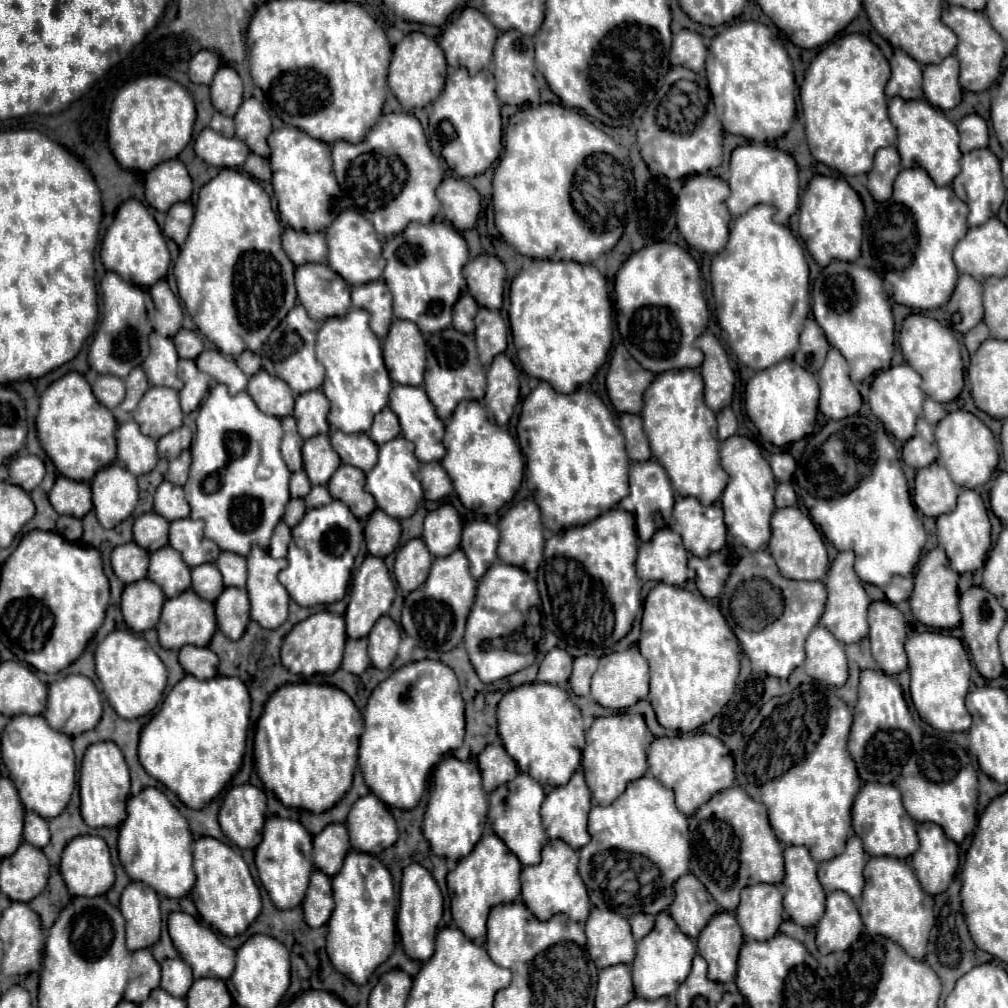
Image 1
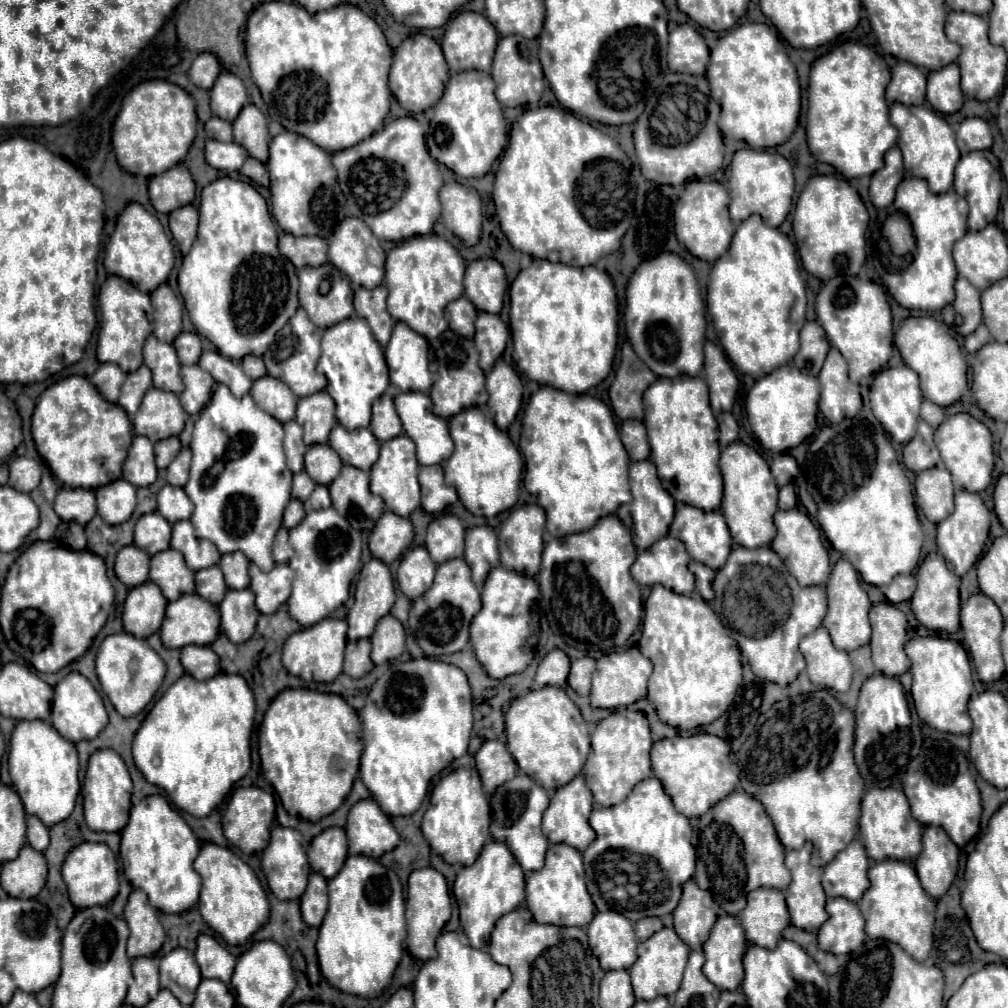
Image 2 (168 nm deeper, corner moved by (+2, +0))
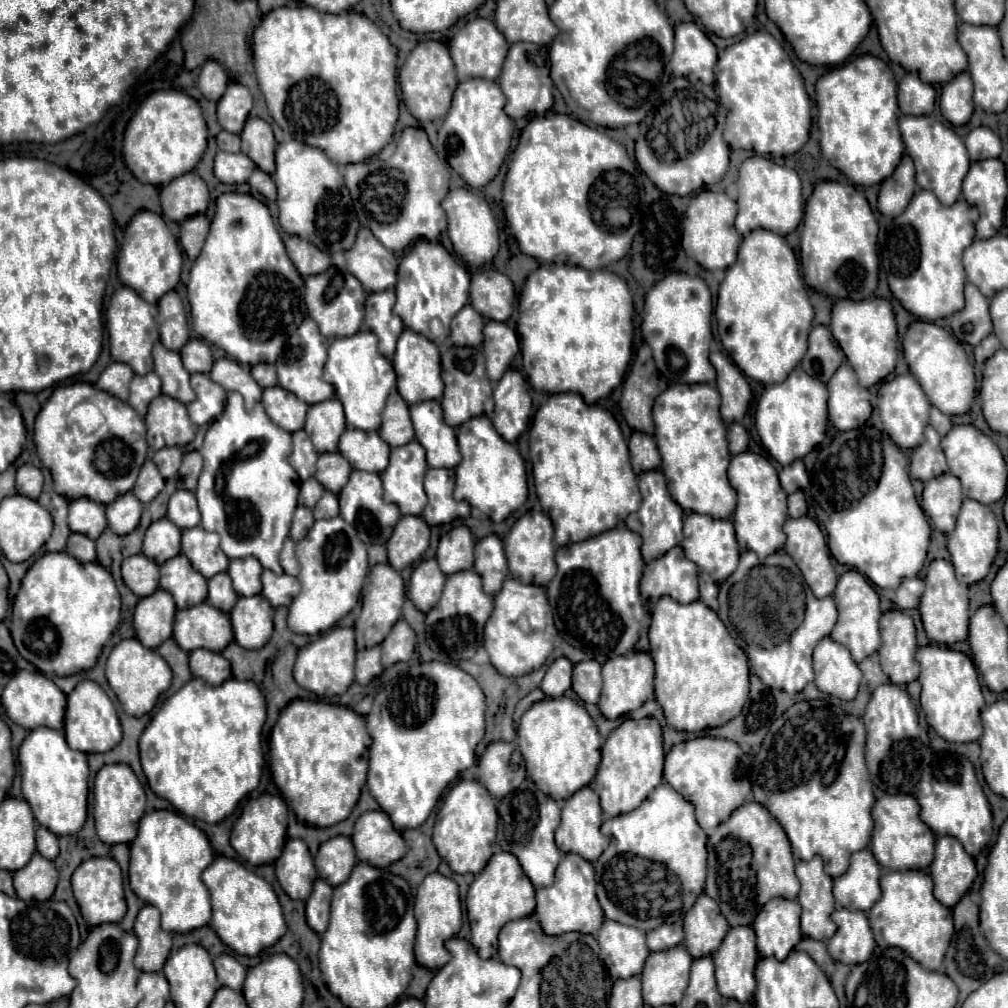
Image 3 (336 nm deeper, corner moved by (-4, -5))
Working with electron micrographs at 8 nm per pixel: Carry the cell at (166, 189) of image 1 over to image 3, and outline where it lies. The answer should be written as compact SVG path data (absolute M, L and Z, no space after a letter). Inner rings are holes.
M186 173L178 177L178 181L172 181L160 189L160 201L164 215L170 221L182 223L192 215L206 213L210 193L206 183L196 173Z

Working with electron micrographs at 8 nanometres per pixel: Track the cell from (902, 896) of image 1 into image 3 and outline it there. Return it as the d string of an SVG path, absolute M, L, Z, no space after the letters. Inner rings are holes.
M890 871L882 875L880 887L882 887L882 897L868 911L868 921L870 927L874 925L878 945L900 947L910 957L914 957L922 967L930 971L938 971L944 953L950 945L950 939L954 935L954 923L952 923L952 911L946 909L940 901L936 901L932 893L932 877L924 871L904 871L904 873Z

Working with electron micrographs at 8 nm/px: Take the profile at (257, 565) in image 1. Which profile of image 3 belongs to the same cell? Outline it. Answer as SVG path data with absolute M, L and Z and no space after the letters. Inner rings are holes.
M272 571L262 573L262 595L270 601L270 605L290 605L290 601L298 595L298 579L292 575L274 575Z

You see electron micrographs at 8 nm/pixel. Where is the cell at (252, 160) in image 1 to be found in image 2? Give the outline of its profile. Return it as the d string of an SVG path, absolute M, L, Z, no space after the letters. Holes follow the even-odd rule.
M248 158L248 160L244 162L240 174L248 176L252 182L256 182L256 184L260 184L260 186L268 186L268 184L270 184L266 164L262 164L262 162L256 160L256 158Z

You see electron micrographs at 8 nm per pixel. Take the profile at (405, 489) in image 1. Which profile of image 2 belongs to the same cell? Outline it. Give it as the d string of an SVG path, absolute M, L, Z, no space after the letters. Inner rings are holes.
M396 436L382 444L380 458L372 466L370 472L370 492L380 496L390 512L398 516L410 516L420 506L420 486L418 486L418 460L416 460L416 446L408 436Z

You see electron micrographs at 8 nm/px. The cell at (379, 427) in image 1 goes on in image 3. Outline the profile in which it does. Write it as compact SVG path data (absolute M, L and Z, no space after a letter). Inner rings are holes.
M396 389L388 397L382 425L380 425L378 433L390 447L406 445L414 439L414 427L410 421L408 405L406 405L406 401L402 401L402 397Z

